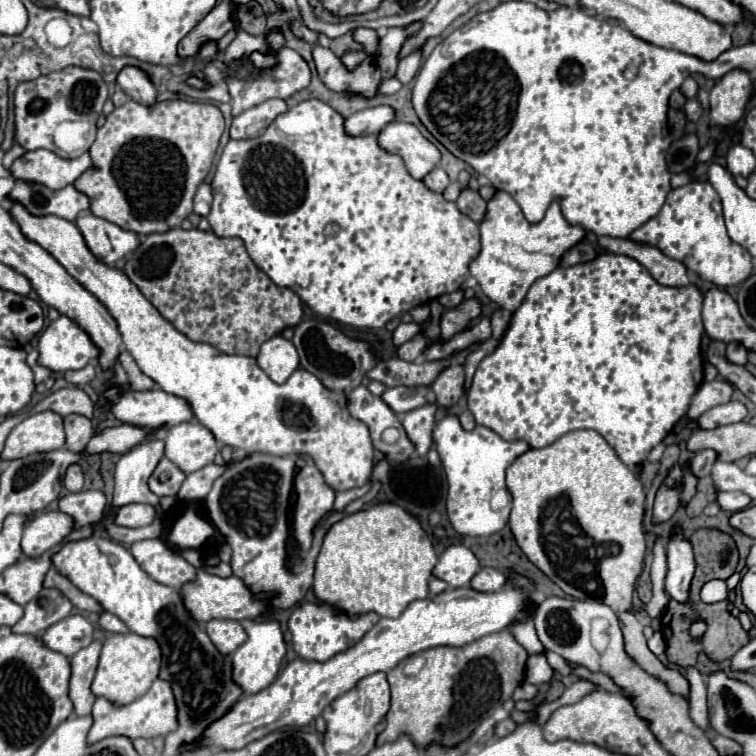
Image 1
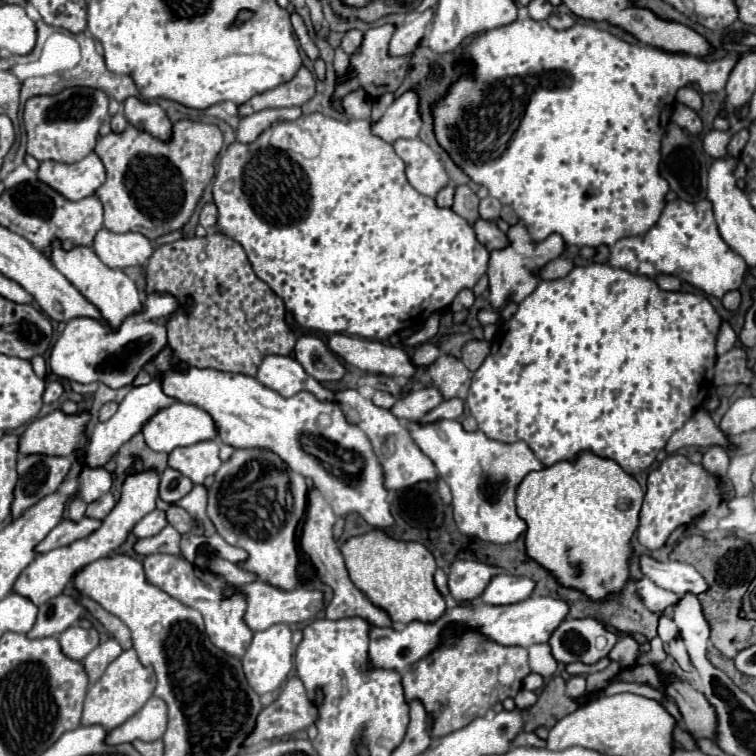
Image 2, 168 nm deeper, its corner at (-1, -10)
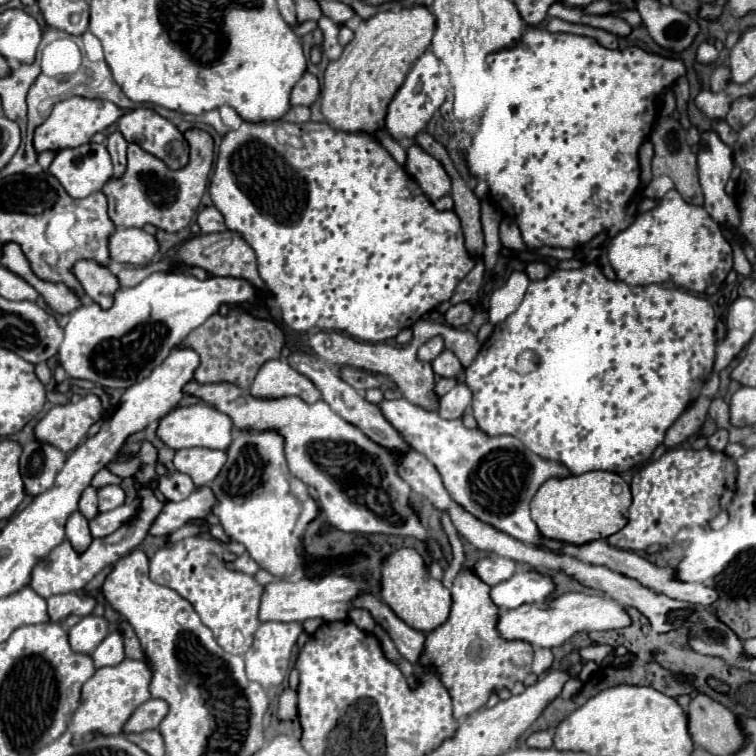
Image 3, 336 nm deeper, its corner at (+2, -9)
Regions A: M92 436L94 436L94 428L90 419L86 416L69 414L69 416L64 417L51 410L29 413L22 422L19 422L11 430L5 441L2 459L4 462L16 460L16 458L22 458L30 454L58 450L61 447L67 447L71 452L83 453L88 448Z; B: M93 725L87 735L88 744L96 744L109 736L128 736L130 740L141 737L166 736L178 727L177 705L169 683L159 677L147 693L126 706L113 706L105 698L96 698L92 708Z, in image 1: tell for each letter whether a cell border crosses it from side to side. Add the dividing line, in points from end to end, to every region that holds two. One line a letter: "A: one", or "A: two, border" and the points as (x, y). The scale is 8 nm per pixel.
A: two, border (64, 417), (64, 432), (65, 446)
B: one

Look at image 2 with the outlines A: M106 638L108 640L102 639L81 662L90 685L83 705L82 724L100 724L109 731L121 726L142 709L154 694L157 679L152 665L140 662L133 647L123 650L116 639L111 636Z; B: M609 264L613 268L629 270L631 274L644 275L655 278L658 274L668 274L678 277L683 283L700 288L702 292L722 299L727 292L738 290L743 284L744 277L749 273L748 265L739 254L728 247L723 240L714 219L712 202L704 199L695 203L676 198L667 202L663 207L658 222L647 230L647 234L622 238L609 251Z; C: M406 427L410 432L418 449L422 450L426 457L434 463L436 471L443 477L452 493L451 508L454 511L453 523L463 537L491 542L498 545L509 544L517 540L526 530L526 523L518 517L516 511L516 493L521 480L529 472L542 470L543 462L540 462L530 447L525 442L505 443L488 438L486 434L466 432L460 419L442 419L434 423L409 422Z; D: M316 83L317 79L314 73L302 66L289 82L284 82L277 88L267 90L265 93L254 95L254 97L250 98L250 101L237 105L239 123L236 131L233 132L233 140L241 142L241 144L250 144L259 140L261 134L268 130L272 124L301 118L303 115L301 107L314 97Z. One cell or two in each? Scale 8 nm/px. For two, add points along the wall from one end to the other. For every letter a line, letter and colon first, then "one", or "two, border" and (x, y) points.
A: two, border (123, 650), (105, 669), (90, 686)
B: one
C: one
D: two, border (300, 107), (270, 107), (239, 117)

